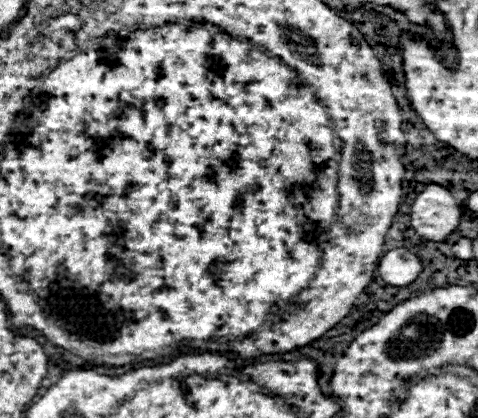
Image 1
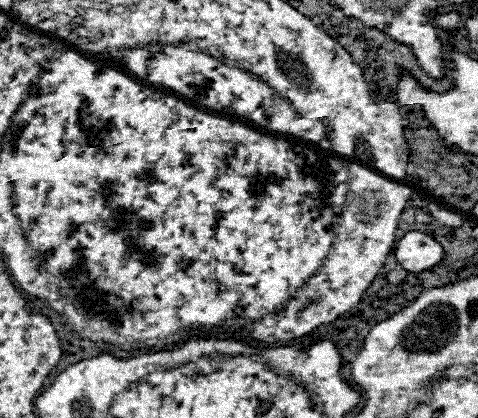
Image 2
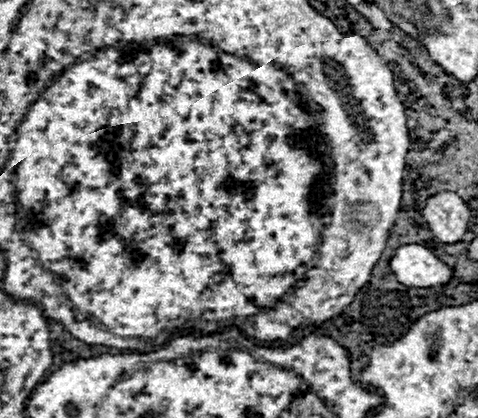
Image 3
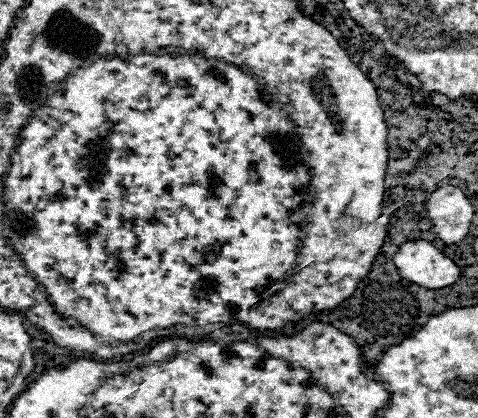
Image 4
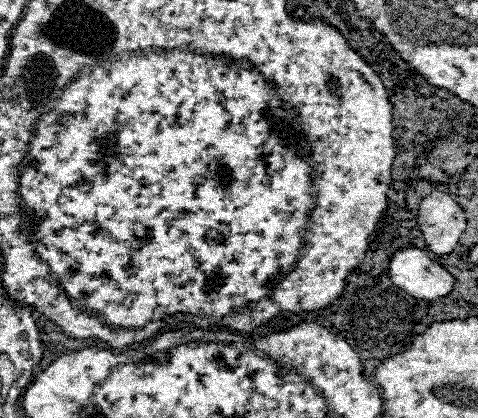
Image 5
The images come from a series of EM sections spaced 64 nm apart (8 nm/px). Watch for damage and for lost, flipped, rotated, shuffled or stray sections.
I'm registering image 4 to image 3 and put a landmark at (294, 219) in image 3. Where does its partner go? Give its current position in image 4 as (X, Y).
(276, 229)

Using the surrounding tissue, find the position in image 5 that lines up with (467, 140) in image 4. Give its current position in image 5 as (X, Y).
(477, 133)

